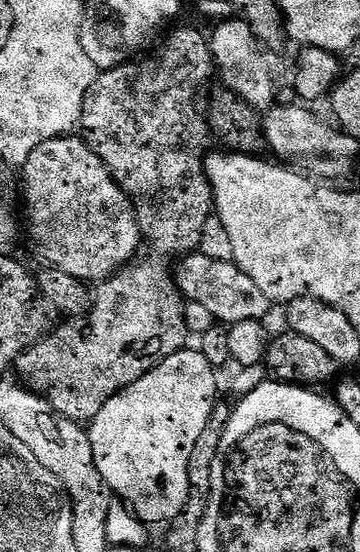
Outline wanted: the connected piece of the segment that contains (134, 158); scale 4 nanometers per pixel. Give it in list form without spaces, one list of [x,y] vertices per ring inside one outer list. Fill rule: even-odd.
[[[183,26],[180,30],[173,31],[152,54],[146,54],[132,57],[130,60],[113,67],[111,70],[102,71],[96,77],[93,88],[89,88],[89,92],[85,96],[81,137],[83,141],[93,148],[93,152],[97,152],[100,160],[109,168],[109,172],[115,178],[115,182],[131,197],[131,203],[135,206],[135,215],[139,220],[139,227],[143,233],[146,245],[148,247],[151,245],[151,254],[145,255],[146,253],[144,253],[138,260],[128,262],[122,270],[112,274],[110,278],[104,278],[102,282],[94,287],[93,301],[88,313],[82,316],[68,317],[66,319],[67,323],[64,326],[56,325],[47,337],[42,338],[40,342],[36,342],[34,346],[30,346],[20,356],[17,363],[17,371],[19,370],[20,374],[18,374],[18,377],[27,389],[34,390],[35,393],[46,398],[47,403],[61,416],[65,416],[69,420],[80,424],[90,424],[97,416],[97,412],[101,412],[101,408],[110,398],[120,394],[126,386],[131,386],[137,380],[141,380],[141,376],[149,373],[154,366],[161,364],[166,358],[173,356],[178,350],[182,350],[188,345],[189,335],[187,333],[187,325],[185,324],[185,312],[183,311],[185,299],[183,293],[181,293],[179,287],[175,284],[172,272],[173,263],[192,252],[198,251],[201,244],[201,236],[205,229],[205,222],[213,215],[215,209],[215,194],[211,191],[211,181],[207,175],[207,156],[212,149],[211,142],[213,143],[213,135],[211,126],[207,122],[206,113],[201,109],[201,98],[199,102],[199,93],[203,89],[205,89],[204,91],[208,89],[207,81],[213,76],[216,77],[217,74],[215,57],[211,55],[211,44],[208,35],[206,33],[202,34],[199,30],[194,30],[191,26]]]

